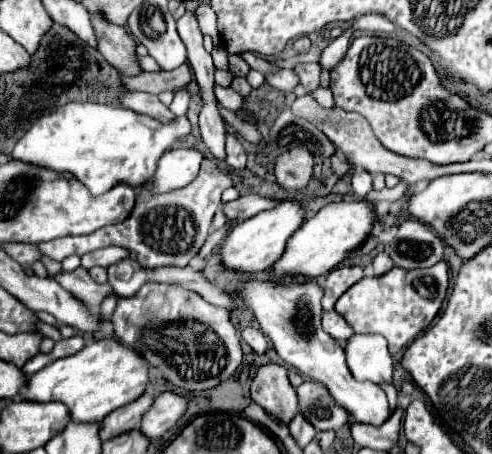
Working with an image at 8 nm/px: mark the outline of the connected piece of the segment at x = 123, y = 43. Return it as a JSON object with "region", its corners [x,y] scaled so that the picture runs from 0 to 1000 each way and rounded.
{"region":[[[185,35],[197,93],[201,93],[201,115],[213,123],[213,132],[238,150],[242,163],[250,167],[278,167],[287,163],[283,128],[278,128],[278,93],[266,75],[258,75],[254,62],[217,53],[205,35]]]}

